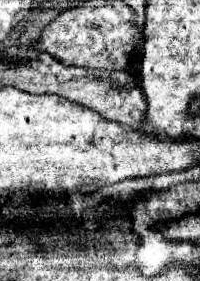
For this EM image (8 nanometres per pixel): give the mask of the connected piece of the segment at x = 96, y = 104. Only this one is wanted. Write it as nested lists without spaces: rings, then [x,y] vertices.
[[[47,54],[47,70],[43,70],[43,78],[39,78],[43,86],[47,86],[47,92],[59,94],[61,98],[69,98],[71,102],[77,102],[81,106],[87,106],[101,114],[105,120],[119,122],[123,126],[129,126],[133,130],[145,130],[143,126],[143,94],[139,90],[139,80],[133,74],[125,72],[99,72],[99,78],[91,74],[89,68],[77,68],[77,66],[63,66],[55,56]]]

